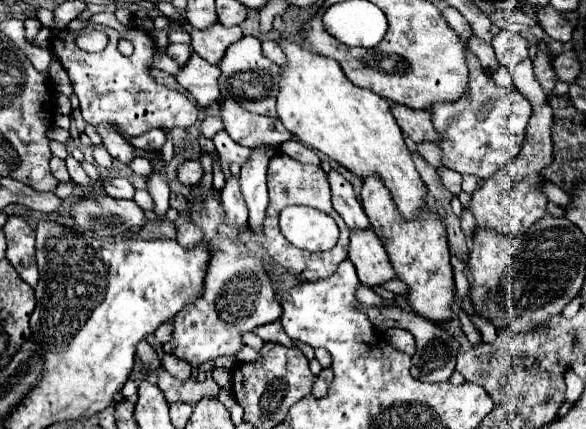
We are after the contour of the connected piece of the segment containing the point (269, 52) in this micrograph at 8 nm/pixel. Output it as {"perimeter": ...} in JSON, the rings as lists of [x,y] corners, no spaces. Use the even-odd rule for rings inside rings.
{"perimeter":[[[263,40],[261,46],[263,46],[263,54],[269,60],[273,60],[275,64],[281,64],[285,60],[285,56],[283,56],[283,52],[281,52],[281,48],[279,48],[279,44],[275,40]]]}

